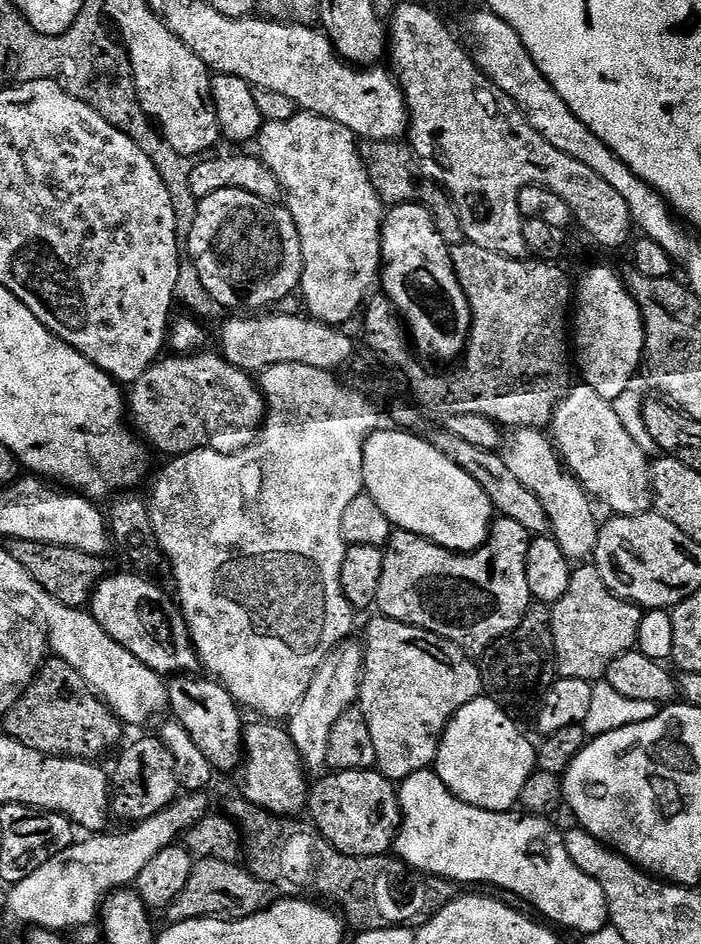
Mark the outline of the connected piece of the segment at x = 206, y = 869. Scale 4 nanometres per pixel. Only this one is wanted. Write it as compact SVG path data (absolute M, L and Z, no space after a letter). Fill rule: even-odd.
M197 859L192 865L192 873L182 894L178 894L178 898L174 898L174 902L168 905L166 915L173 924L205 918L241 920L259 912L261 908L267 908L270 903L268 895L268 885L254 878L254 874L250 874L247 867L230 861Z

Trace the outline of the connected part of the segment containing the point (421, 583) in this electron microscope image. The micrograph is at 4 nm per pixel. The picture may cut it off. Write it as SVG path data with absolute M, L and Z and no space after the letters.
M500 516L493 519L488 538L473 552L451 552L425 536L413 532L393 531L383 549L384 561L378 578L375 607L379 615L388 616L403 624L412 624L427 632L446 638L465 654L483 654L495 640L514 630L524 619L524 613L533 603L525 576L525 556L530 534L518 522Z

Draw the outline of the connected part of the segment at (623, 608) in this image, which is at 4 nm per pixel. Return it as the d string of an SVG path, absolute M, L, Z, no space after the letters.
M584 562L573 567L568 589L550 608L554 668L556 664L557 670L560 671L557 673L563 678L578 678L589 682L599 681L607 673L610 662L614 658L636 648L636 625L640 623L641 615L641 609L635 604L620 599L609 590L606 582L602 582L598 570L591 563Z

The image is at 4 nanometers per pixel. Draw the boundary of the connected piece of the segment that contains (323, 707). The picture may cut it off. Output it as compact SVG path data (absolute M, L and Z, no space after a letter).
M330 650L324 656L317 672L312 675L311 685L307 687L306 694L289 713L287 721L289 724L286 724L286 731L292 744L300 753L301 761L309 769L325 767L330 730L342 713L349 711L359 699L360 670L357 663L355 666L350 656L337 657L336 654Z

